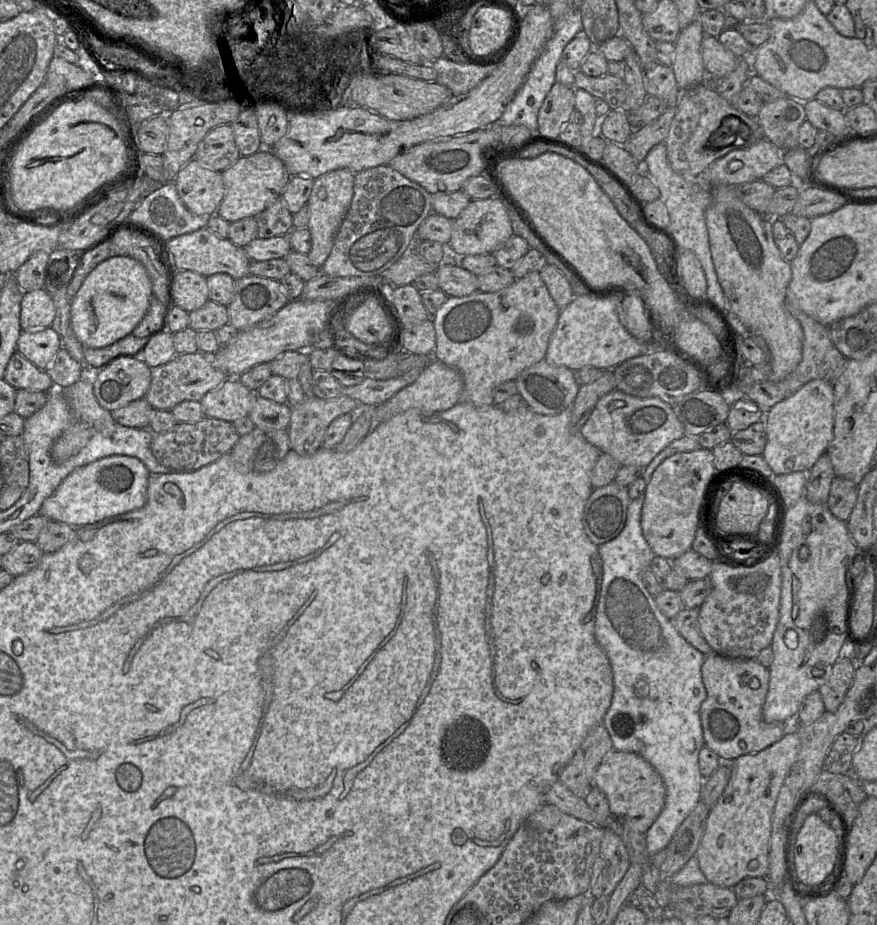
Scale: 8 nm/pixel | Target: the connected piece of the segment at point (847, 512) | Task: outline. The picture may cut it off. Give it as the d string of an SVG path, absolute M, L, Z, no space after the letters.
M835 477L832 481L827 506L840 521L847 523L858 498L858 485L850 480Z

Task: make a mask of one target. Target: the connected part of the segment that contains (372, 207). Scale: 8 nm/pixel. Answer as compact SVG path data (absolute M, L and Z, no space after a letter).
M389 165L354 175L353 197L321 272L332 277L378 276L413 246L420 224L432 213L432 194Z

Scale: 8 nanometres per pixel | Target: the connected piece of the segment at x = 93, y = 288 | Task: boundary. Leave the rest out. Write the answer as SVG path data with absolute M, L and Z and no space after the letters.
M112 256L85 278L70 304L73 333L82 346L102 348L129 335L146 314L152 285L143 264L130 256Z

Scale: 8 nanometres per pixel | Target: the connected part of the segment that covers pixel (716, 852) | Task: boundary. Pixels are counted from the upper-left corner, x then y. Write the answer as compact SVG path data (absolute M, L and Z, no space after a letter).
M797 731L790 732L781 740L757 752L745 754L733 762L723 762L730 765L729 782L715 805L710 809L706 828L696 857L707 881L719 887L734 888L745 878L766 877L769 873L769 848L772 814L774 806L793 764L801 749L801 740Z

